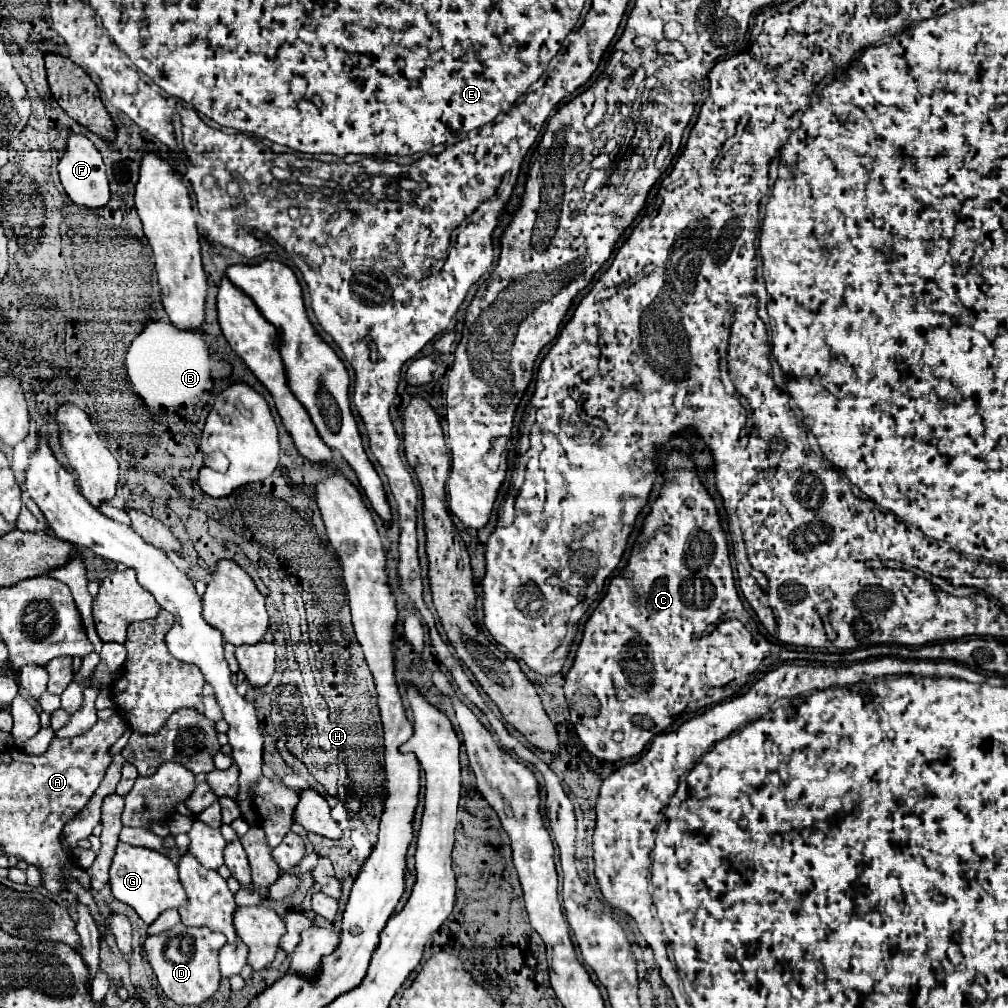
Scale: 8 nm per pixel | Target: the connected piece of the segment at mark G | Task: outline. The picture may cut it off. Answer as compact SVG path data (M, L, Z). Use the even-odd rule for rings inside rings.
M118 843L112 865L110 865L110 887L112 887L112 895L130 905L144 923L152 923L156 921L156 917L174 907L182 907L186 905L186 893L182 889L182 883L178 879L178 867L176 863L172 863L166 855L150 851L146 847L134 847L128 843Z

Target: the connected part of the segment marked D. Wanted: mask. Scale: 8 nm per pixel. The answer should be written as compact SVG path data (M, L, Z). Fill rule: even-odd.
M178 923L170 931L146 937L144 951L158 977L158 983L168 999L178 1005L200 1005L218 991L220 969L218 949L226 943L222 933L214 933L206 927L186 927Z

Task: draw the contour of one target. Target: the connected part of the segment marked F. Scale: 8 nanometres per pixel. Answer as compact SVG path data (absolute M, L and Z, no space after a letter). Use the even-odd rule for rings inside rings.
M76 133L70 135L66 153L58 163L58 171L60 171L60 181L62 181L68 197L76 205L82 205L82 207L88 207L88 209L102 209L110 201L110 183L108 183L108 177L106 177L102 157L96 155L96 147L92 145L92 141L88 137L76 135Z

